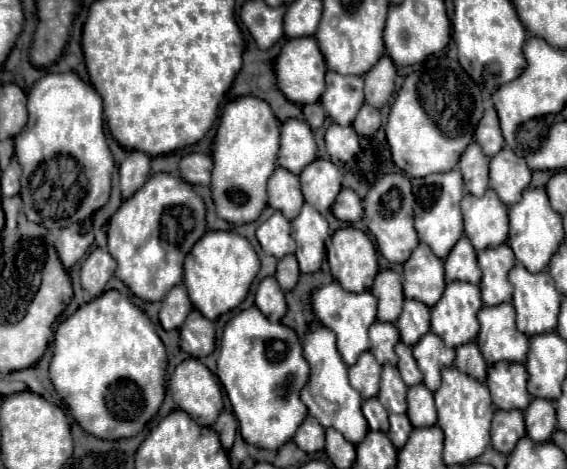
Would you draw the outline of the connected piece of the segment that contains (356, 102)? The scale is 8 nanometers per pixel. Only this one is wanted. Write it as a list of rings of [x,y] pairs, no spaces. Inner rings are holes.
[[[327,71],[325,81],[327,89],[321,97],[325,113],[335,123],[351,125],[359,107],[363,105],[363,77],[339,75],[335,71]]]

